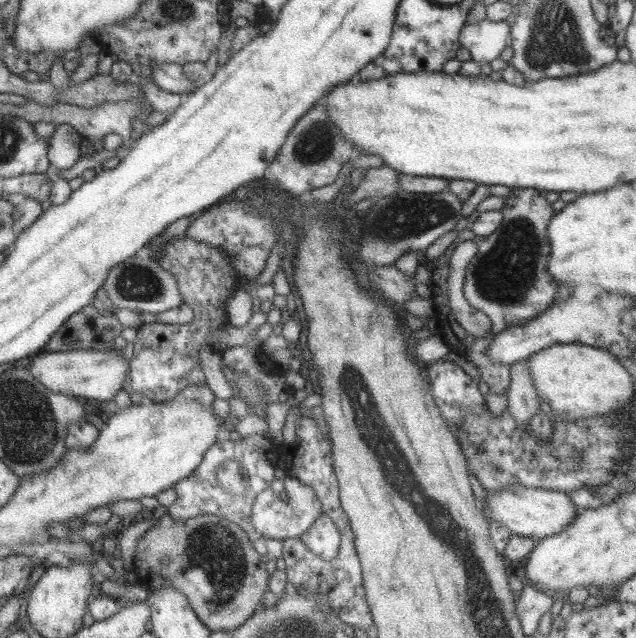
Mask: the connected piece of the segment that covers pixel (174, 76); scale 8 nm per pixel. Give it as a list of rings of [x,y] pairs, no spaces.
[[[177,63],[149,64],[149,67],[152,67],[152,81],[159,89],[182,97],[194,90],[194,80],[188,78]]]

